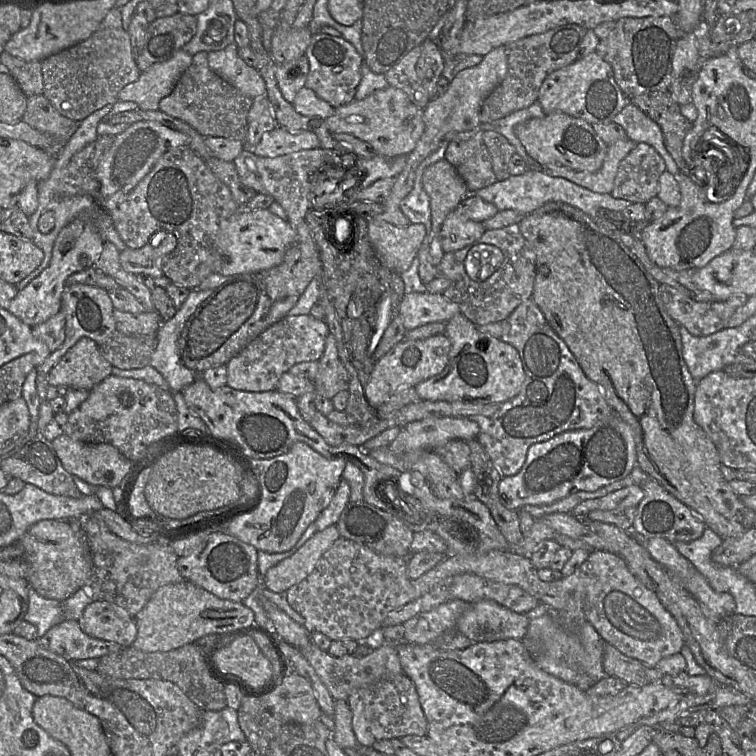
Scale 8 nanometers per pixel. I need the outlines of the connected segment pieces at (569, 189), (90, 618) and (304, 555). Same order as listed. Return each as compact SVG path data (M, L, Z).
M530 169L521 175L510 175L504 181L496 181L494 184L475 192L468 191L466 198L469 197L480 197L484 201L495 205L499 211L514 210L526 215L547 202L562 202L581 210L594 220L598 210L607 209L614 212L621 212L631 205L630 201L616 199L611 194L593 192L565 178L552 177L547 175L543 170Z
M94 600L85 607L78 624L90 637L132 646L137 634L135 619L124 608L106 600Z
M336 525L317 531L292 556L268 569L263 584L270 591L281 593L307 578L322 555L340 537Z

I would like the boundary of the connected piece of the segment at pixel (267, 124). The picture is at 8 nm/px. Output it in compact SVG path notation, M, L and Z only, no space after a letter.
M267 95L257 96L252 100L247 121L248 130L244 142L248 147L257 145L265 132L278 126Z

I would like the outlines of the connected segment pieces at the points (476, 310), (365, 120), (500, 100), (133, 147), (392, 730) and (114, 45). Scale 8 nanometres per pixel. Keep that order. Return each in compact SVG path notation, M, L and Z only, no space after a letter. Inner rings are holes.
M516 223L501 229L486 230L473 244L459 251L445 253L440 264L436 266L436 270L437 277L447 278L451 282L442 295L456 303L460 313L476 326L506 320L522 302L532 298L536 276L534 253Z
M388 86L376 90L362 100L353 100L347 104L334 108L334 113L325 119L327 128L331 133L346 133L367 142L373 147L377 155L385 158L407 156L413 151L424 132L423 110L415 106L408 96L400 89Z
M566 24L505 45L507 74L483 101L480 122L491 123L538 102L539 90L544 79L555 70L564 68L577 60L579 47L586 32L587 29L579 25Z
M140 120L129 125L125 131L115 136L112 145L99 162L97 168L97 178L100 182L99 208L105 212L115 209L147 176L165 152L188 145L189 137L186 134L158 122Z
M405 674L352 692L347 703L352 712L352 728L359 744L372 747L379 740L400 739L407 735L425 736L428 722L415 684Z
M112 8L98 29L86 40L41 61L43 92L54 108L63 116L81 122L91 113L118 101L119 92L128 84L138 80L140 70L136 64L129 33L123 28L119 8Z

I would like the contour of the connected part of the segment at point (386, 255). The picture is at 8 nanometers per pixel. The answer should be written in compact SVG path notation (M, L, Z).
M381 220L368 221L368 238L377 257L385 267L398 274L409 269L425 237L423 224L397 227Z

